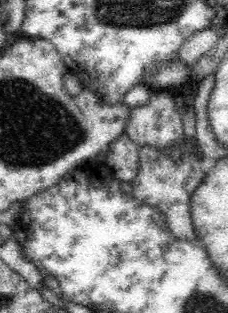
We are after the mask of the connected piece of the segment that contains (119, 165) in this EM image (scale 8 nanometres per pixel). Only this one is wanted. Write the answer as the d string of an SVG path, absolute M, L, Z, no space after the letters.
M122 133L106 152L107 166L119 181L132 182L139 171L139 146Z

